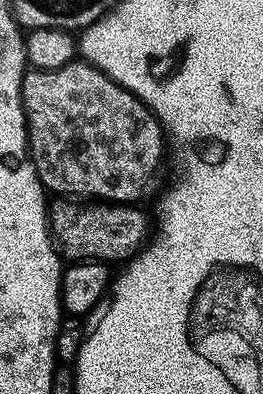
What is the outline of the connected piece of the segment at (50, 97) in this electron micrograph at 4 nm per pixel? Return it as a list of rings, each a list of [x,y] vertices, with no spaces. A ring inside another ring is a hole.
[[[77,59],[66,63],[66,67],[58,67],[58,71],[42,71],[41,69],[29,68],[22,79],[22,103],[24,104],[24,118],[28,124],[28,154],[36,168],[36,174],[40,176],[40,184],[52,195],[63,195],[73,199],[91,199],[96,203],[115,203],[127,205],[129,203],[140,203],[140,200],[148,193],[148,188],[156,181],[156,172],[160,164],[166,161],[166,134],[160,126],[160,120],[147,109],[137,97],[126,87],[114,83],[98,67],[94,67],[89,61]]]

